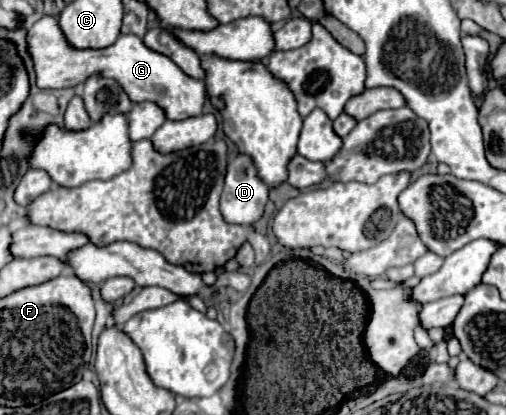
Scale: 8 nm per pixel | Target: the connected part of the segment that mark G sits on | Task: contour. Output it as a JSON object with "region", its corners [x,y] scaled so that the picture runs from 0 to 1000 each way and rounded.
{"region":[[[83,39],[55,72],[51,101],[75,212],[134,212],[166,198],[182,178],[202,178],[209,188],[225,188],[249,217],[261,246],[308,246],[332,289],[368,289],[399,275],[407,246],[403,193],[368,183],[332,135],[289,116],[273,87],[237,82],[237,92],[213,116],[150,120],[130,101],[115,53],[103,39]]]}

